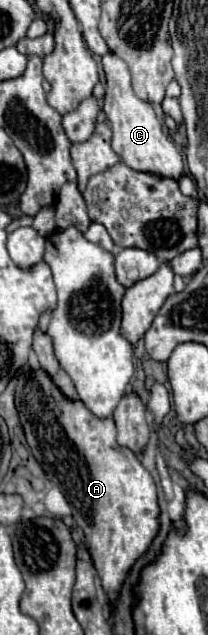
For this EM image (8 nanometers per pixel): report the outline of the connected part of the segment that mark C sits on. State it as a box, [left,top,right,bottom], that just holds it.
[102,54,184,180]

